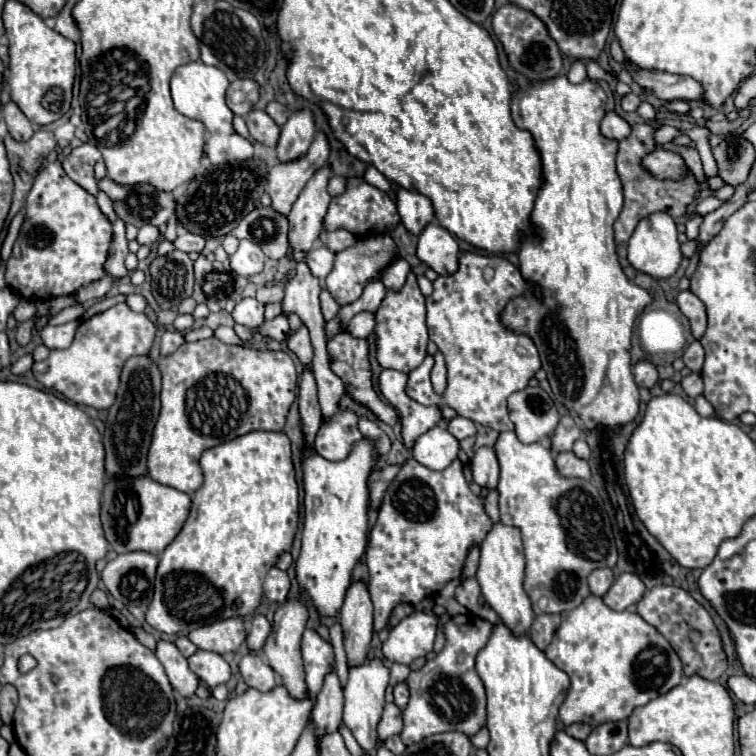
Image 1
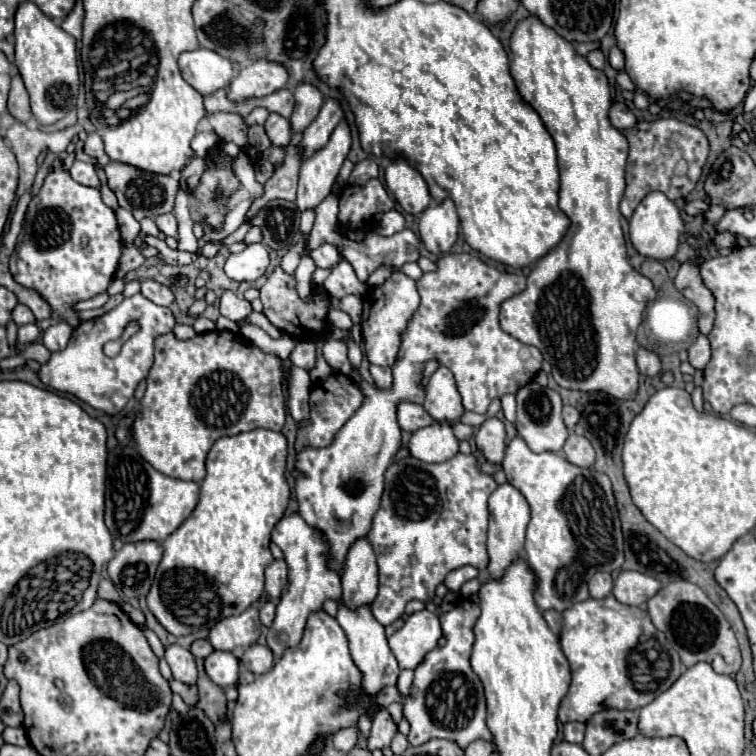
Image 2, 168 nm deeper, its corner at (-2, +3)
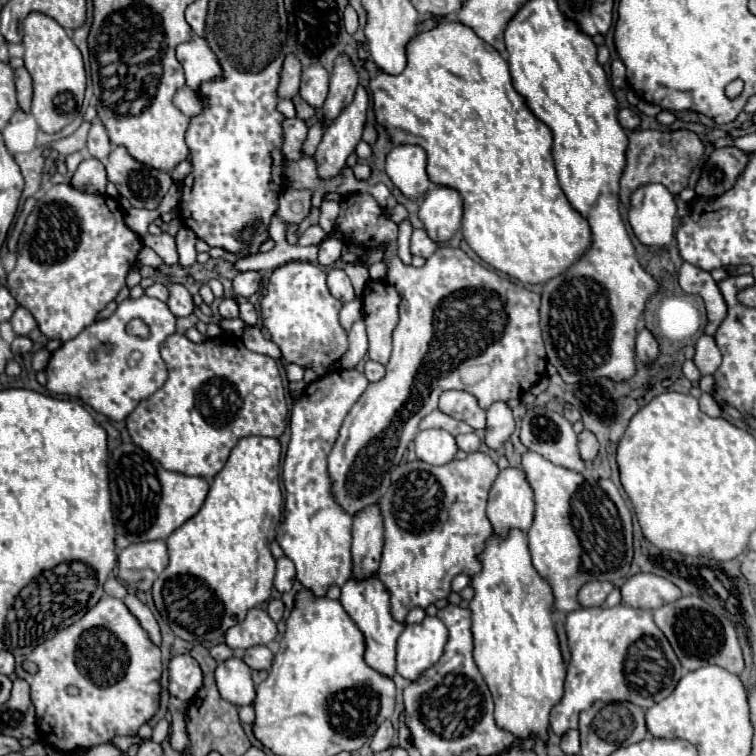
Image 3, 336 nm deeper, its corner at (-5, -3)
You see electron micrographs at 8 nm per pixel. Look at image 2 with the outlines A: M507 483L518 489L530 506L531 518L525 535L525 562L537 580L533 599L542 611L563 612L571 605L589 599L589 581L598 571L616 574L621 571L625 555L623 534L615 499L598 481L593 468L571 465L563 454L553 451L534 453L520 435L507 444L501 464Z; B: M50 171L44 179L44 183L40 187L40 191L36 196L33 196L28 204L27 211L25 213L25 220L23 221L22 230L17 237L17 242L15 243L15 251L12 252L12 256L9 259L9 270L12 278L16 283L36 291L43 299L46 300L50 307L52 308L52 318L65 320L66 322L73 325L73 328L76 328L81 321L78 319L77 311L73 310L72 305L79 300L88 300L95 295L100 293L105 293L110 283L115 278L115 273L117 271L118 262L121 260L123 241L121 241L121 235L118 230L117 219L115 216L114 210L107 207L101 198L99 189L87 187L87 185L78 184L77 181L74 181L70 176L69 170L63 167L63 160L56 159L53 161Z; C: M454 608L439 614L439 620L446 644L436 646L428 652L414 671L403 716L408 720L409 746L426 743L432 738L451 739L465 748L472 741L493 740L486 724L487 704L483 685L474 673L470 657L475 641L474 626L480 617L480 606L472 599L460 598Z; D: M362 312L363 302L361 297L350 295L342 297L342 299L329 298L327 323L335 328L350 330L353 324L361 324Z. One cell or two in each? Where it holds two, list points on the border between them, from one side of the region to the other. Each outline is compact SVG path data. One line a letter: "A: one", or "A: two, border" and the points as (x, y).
A: one
B: one
C: one
D: two, border (329, 310), (331, 308), (343, 310), (353, 323)

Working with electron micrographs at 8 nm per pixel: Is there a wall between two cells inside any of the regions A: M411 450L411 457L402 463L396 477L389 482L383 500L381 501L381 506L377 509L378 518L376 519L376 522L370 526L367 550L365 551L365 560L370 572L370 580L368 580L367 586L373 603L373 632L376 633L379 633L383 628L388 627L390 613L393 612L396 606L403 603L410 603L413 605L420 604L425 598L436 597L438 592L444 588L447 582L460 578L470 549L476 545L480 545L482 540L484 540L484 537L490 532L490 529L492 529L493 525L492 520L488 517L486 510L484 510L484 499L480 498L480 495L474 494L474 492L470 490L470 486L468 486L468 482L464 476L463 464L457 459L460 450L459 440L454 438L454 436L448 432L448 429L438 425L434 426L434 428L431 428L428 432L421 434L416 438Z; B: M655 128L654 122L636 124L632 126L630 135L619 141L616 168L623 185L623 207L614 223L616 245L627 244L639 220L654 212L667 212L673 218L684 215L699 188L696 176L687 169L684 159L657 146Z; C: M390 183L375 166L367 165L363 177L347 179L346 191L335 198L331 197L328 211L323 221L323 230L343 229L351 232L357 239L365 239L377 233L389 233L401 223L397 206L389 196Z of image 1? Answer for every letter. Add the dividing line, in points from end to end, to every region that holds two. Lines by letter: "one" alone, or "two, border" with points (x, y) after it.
A: two, border (411, 457), (434, 470), (444, 469), (456, 459)
B: two, border (658, 147), (642, 159), (642, 165), (655, 177), (678, 178), (686, 168)
C: two, border (363, 177), (364, 180), (386, 193)

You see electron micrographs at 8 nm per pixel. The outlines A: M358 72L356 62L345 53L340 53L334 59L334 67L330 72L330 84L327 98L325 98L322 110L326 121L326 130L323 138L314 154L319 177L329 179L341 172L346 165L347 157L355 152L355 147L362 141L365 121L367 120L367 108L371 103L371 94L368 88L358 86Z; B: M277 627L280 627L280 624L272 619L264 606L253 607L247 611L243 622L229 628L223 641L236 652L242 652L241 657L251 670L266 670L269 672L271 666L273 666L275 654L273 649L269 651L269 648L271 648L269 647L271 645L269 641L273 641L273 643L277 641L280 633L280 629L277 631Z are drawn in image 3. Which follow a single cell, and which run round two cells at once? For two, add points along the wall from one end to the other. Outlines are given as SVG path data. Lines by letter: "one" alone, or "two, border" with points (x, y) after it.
A: two, border (358, 86), (353, 92), (352, 99), (326, 126)
B: two, border (268, 645), (255, 644), (241, 651)

